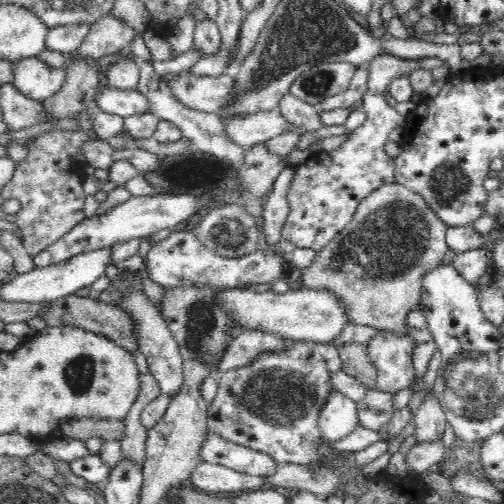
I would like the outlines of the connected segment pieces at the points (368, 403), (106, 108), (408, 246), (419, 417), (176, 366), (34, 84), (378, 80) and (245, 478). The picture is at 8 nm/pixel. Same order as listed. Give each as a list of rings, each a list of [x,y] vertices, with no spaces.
[[[370,390],[363,400],[356,404],[358,423],[374,432],[386,430],[387,422],[396,412],[392,407],[393,393],[381,390]]]
[[[105,80],[101,82],[96,94],[96,102],[100,110],[108,114],[117,114],[122,118],[151,112],[146,95],[137,90],[120,90],[114,86],[108,86]]]
[[[396,182],[381,186],[373,190],[366,198],[360,201],[357,206],[356,213],[352,221],[333,239],[320,253],[317,254],[313,263],[304,271],[302,271],[303,285],[311,290],[330,290],[346,307],[346,315],[350,319],[350,323],[374,326],[379,330],[387,330],[392,334],[407,334],[408,326],[406,316],[412,308],[418,306],[421,302],[422,286],[424,278],[437,267],[440,267],[444,260],[445,254],[449,250],[445,234],[449,229],[444,225],[444,222],[436,215],[436,212],[428,206],[428,203],[422,199],[420,194],[410,190],[407,186],[398,184]]]
[[[433,389],[413,415],[416,423],[414,434],[417,444],[442,439],[444,430],[446,430],[447,418]]]
[[[120,270],[120,275],[128,275],[128,279],[130,279],[130,292],[120,300],[120,308],[127,312],[135,322],[134,333],[140,348],[139,352],[146,357],[150,373],[158,381],[161,393],[171,400],[174,395],[179,393],[178,390],[181,389],[184,380],[184,359],[178,343],[172,335],[172,331],[167,327],[164,317],[160,314],[160,309],[154,306],[150,298],[146,296],[140,270]]]
[[[37,56],[10,63],[14,65],[12,84],[32,100],[42,102],[54,96],[66,82],[66,68],[52,68]]]
[[[382,54],[375,56],[369,62],[368,88],[374,94],[383,95],[388,90],[389,84],[400,76],[400,74],[410,74],[418,68],[427,68],[436,70],[447,64],[446,60],[441,58],[421,58],[421,59],[401,59],[400,57]]]
[[[206,461],[198,464],[192,470],[190,481],[196,490],[227,496],[246,492],[246,490],[258,490],[258,488],[266,486],[263,477],[246,474],[232,470],[227,466]]]

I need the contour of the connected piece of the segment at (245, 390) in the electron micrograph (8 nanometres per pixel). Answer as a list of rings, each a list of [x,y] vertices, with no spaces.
[[[291,341],[286,350],[262,354],[252,364],[220,374],[206,424],[220,438],[269,454],[276,462],[318,466],[329,456],[318,446],[318,416],[334,391],[330,376],[341,371],[343,363],[334,343]]]

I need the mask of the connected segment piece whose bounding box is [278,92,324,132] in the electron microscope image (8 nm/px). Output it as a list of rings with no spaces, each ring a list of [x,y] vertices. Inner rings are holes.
[[[290,92],[281,98],[278,107],[282,116],[290,124],[306,129],[306,132],[312,132],[324,126],[316,106],[296,98]]]

